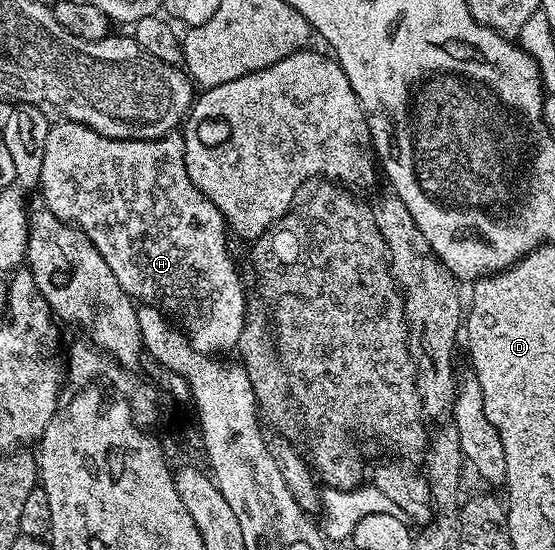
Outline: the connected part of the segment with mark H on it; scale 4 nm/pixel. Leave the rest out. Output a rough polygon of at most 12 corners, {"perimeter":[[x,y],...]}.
{"perimeter":[[58,121],[41,202],[222,357],[248,318],[186,141]]}

